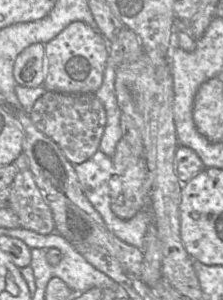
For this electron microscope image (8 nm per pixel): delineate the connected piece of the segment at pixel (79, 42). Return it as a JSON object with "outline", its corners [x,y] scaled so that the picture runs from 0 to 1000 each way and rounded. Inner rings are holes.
{"outline":[[[332,70],[202,147],[206,253],[193,287],[211,303],[283,313],[426,313],[462,277],[484,183],[484,143],[462,117],[377,73]]]}

